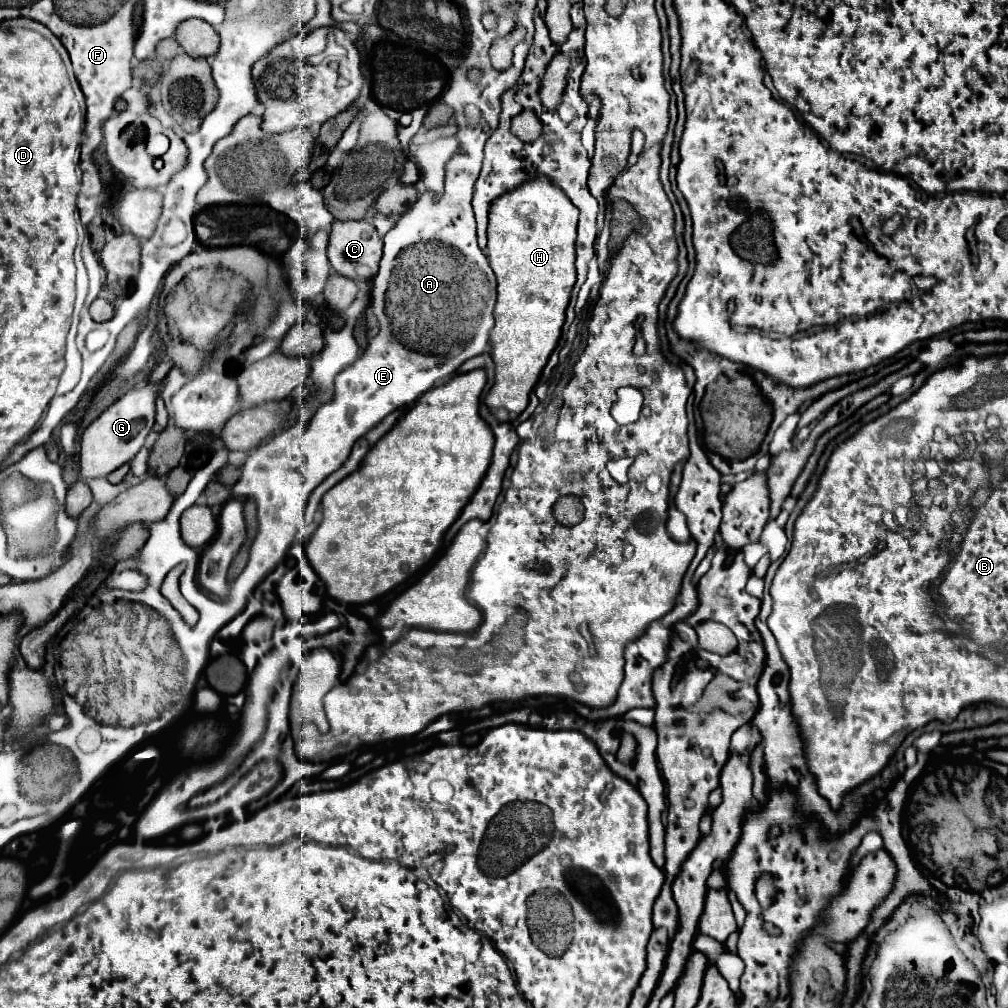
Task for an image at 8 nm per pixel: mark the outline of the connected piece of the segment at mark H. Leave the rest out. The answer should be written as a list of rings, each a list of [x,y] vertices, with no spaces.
[[[532,178],[532,180],[524,182],[524,186],[520,186],[520,190],[512,190],[512,194],[504,194],[504,198],[498,198],[492,204],[492,214],[490,214],[490,222],[488,222],[488,260],[490,260],[490,266],[492,266],[494,274],[496,274],[496,278],[498,278],[498,300],[496,300],[496,308],[494,308],[496,324],[494,324],[492,332],[490,332],[490,346],[492,346],[490,356],[492,356],[494,364],[496,364],[496,382],[494,382],[494,388],[490,388],[490,392],[484,398],[484,404],[490,410],[506,408],[512,416],[518,416],[528,406],[528,396],[530,396],[532,388],[536,386],[536,382],[540,378],[540,372],[546,366],[552,350],[558,344],[560,330],[562,330],[562,324],[564,324],[564,318],[566,318],[566,306],[570,302],[570,292],[572,292],[572,286],[576,282],[576,268],[574,268],[574,262],[572,262],[572,246],[576,242],[576,222],[578,222],[576,206],[572,206],[568,202],[568,198],[564,198],[564,194],[560,194],[560,190],[556,190],[544,178]]]

